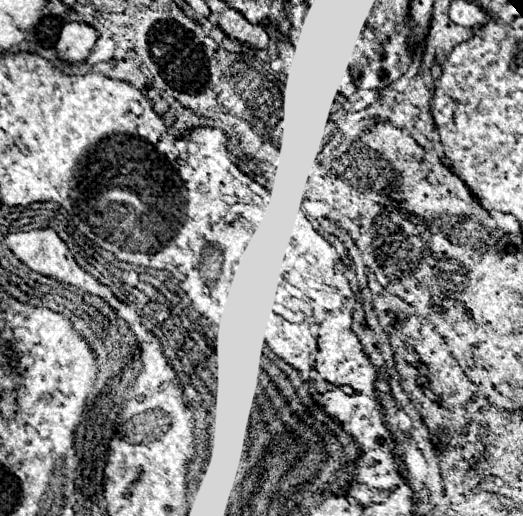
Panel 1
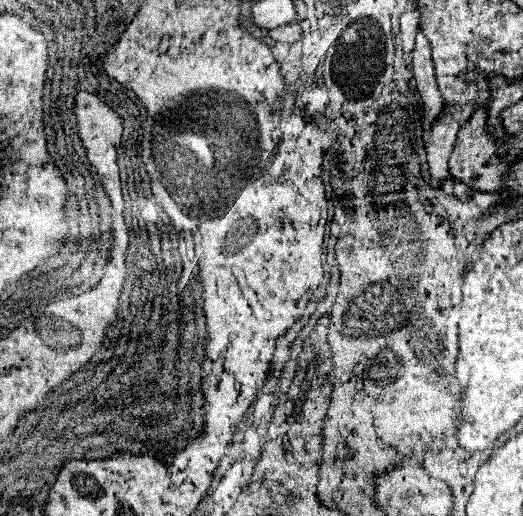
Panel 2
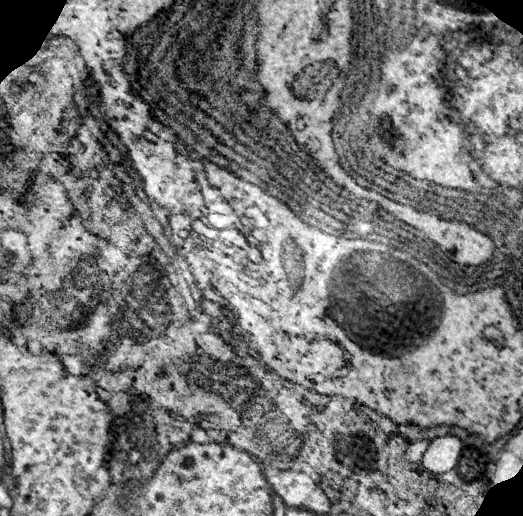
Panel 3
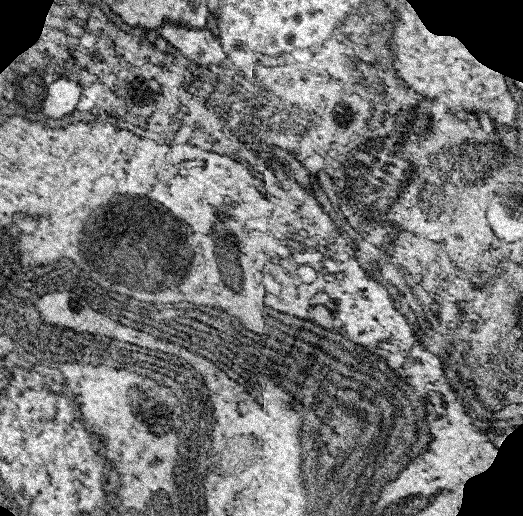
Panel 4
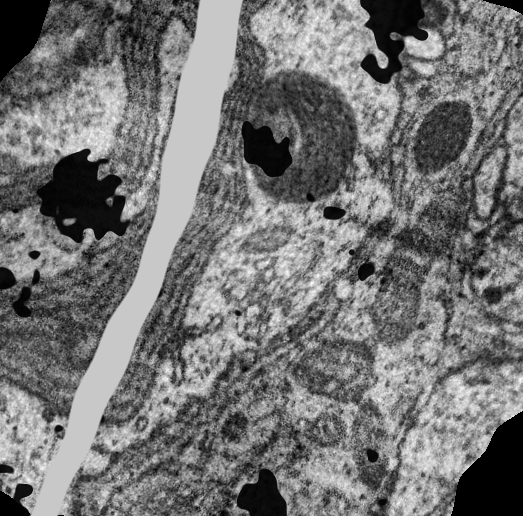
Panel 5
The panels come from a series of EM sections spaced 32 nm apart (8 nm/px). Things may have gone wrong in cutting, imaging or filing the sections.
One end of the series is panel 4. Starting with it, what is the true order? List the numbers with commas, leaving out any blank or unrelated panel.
4, 3, 5, 1, 2

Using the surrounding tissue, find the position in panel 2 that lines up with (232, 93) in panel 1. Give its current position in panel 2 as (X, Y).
(374, 120)

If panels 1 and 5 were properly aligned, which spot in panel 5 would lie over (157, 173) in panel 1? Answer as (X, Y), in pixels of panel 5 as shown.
(332, 158)

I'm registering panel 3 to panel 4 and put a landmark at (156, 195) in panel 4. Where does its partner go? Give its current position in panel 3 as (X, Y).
(358, 350)

